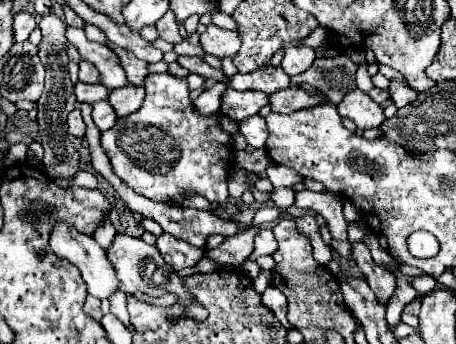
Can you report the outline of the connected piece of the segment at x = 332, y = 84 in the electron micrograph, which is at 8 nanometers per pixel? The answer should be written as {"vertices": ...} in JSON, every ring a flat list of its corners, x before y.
{"vertices":[[339,53,335,57,315,59,311,69,307,69,297,77,291,77,291,85,311,83,333,105,337,105,343,99,343,95,347,95,347,91,357,89,355,73,357,65,351,63,351,59,347,59,345,53]]}

